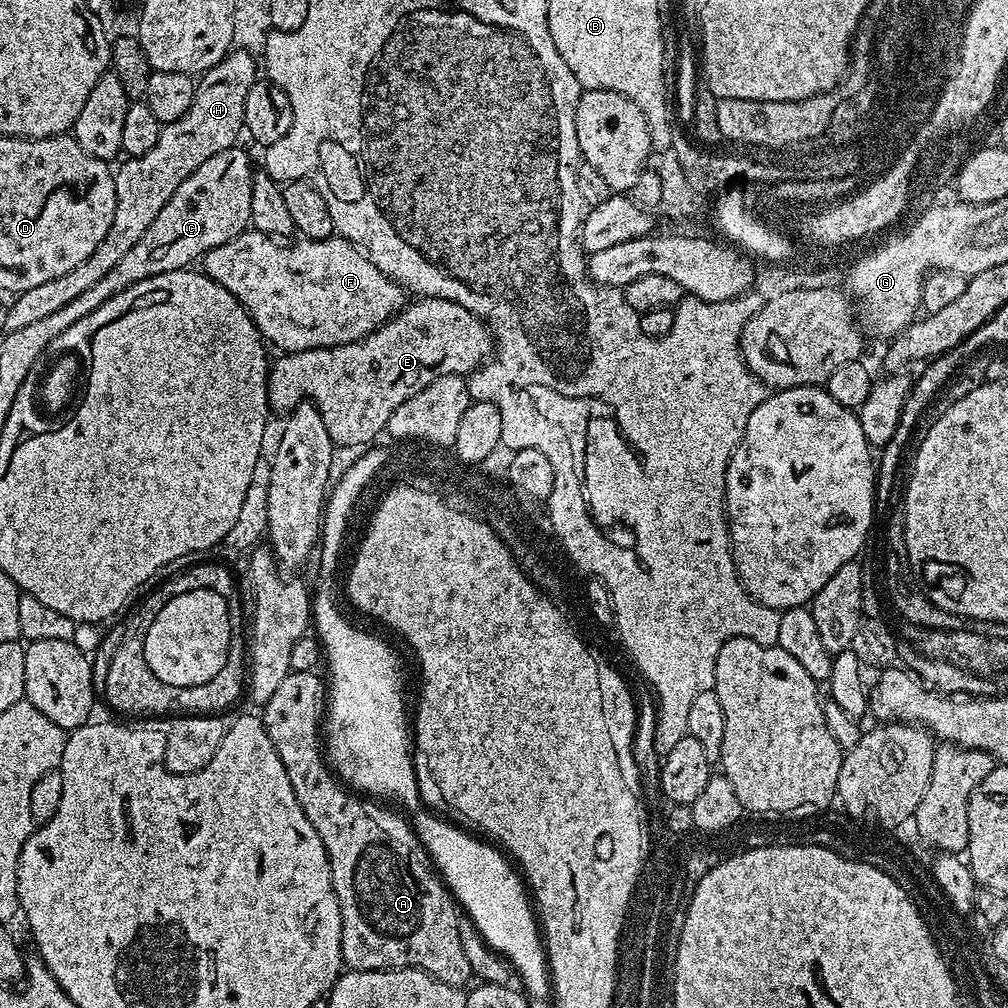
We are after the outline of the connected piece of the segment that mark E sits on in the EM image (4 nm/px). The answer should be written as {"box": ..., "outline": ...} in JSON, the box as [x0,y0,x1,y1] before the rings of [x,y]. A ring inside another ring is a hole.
{"box":[268,296,494,448],"outline":[[[429,296],[427,298],[418,298],[412,306],[405,306],[388,321],[380,327],[377,332],[371,332],[369,336],[363,336],[361,340],[355,340],[349,344],[342,346],[334,346],[333,348],[315,348],[314,350],[306,350],[305,352],[290,352],[287,354],[280,354],[271,361],[268,370],[268,406],[273,413],[281,412],[287,414],[292,409],[297,408],[303,400],[311,400],[312,403],[318,406],[318,410],[322,414],[322,422],[326,422],[326,430],[330,430],[330,438],[333,445],[344,448],[356,448],[359,444],[361,446],[368,446],[376,439],[375,436],[379,432],[383,433],[388,427],[390,418],[394,414],[394,410],[398,410],[398,406],[402,406],[402,402],[406,402],[406,398],[410,398],[414,394],[418,394],[426,386],[430,386],[430,382],[434,382],[443,376],[463,376],[467,377],[469,374],[476,371],[493,355],[494,352],[494,333],[479,316],[476,316],[470,310],[466,310],[466,306],[458,306],[458,302],[453,300],[442,300],[438,296]]]}

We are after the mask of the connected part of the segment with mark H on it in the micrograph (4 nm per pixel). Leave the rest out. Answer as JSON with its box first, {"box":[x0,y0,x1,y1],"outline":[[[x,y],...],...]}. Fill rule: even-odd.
{"box":[3,50,258,333],"outline":[[[233,50],[223,60],[218,61],[209,72],[203,73],[199,77],[194,102],[190,102],[190,110],[187,114],[178,118],[178,122],[170,122],[161,127],[158,143],[154,146],[154,150],[141,156],[125,159],[123,161],[125,164],[120,169],[118,167],[115,169],[114,222],[110,222],[110,230],[106,230],[106,238],[102,238],[102,242],[98,242],[98,250],[94,250],[94,254],[90,254],[90,258],[86,262],[82,262],[79,266],[74,266],[74,270],[62,274],[62,278],[50,278],[50,282],[42,282],[42,286],[34,286],[34,290],[19,293],[13,299],[16,301],[4,312],[3,331],[5,333],[22,330],[22,326],[30,326],[42,318],[50,318],[50,314],[58,314],[58,310],[62,310],[62,306],[66,306],[66,302],[74,302],[74,298],[81,296],[85,290],[93,288],[101,278],[106,278],[106,274],[110,274],[110,270],[114,270],[114,266],[118,266],[118,261],[138,243],[138,238],[142,238],[142,234],[146,234],[146,226],[150,226],[150,222],[154,222],[154,218],[158,218],[158,210],[162,210],[162,206],[166,206],[166,202],[170,202],[170,194],[174,194],[174,190],[178,190],[178,186],[182,186],[182,182],[186,182],[186,178],[190,178],[190,174],[194,170],[198,170],[198,166],[202,166],[202,162],[206,162],[206,158],[214,158],[214,154],[233,147],[239,141],[236,139],[244,132],[246,94],[250,94],[250,86],[254,86],[258,79],[256,68],[258,72],[257,57],[255,60],[248,52]]]}

